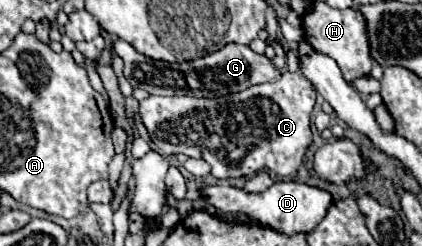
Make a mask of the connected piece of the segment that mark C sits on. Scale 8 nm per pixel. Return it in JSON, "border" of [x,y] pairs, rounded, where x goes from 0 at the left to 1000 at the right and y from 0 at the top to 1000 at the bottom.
{"border":[[[704,289],[671,297],[661,329],[600,346],[571,378],[514,402],[353,386],[329,411],[329,467],[382,630],[448,630],[448,589],[472,598],[476,638],[505,679],[505,711],[543,728],[604,711],[618,687],[656,711],[699,711],[742,565],[732,516],[742,435],[742,337]]]}

